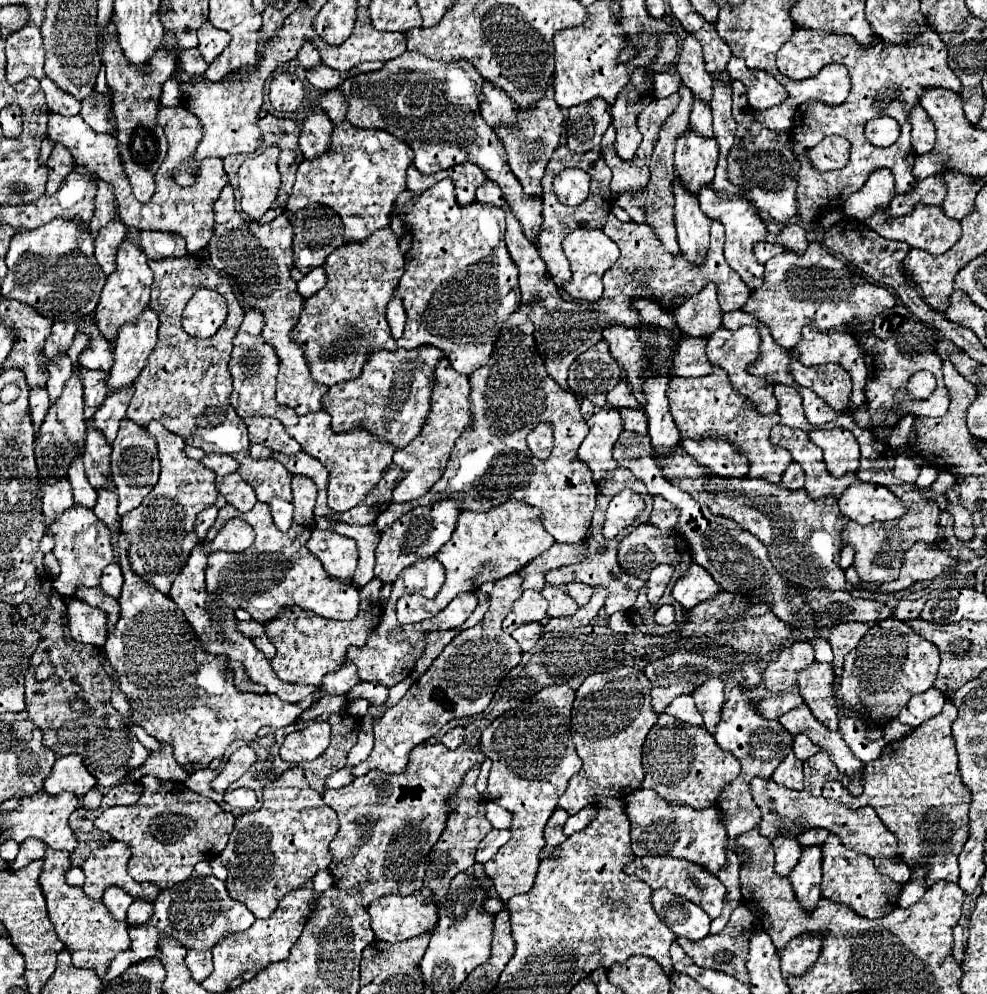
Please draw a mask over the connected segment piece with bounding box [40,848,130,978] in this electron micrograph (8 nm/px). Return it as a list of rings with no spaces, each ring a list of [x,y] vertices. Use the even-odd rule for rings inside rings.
[[[48,848],[44,856],[44,868],[40,874],[40,886],[48,902],[48,916],[56,928],[58,938],[72,954],[72,964],[78,968],[92,968],[100,978],[106,976],[112,958],[130,948],[128,942],[128,920],[116,920],[110,910],[86,896],[82,886],[70,886],[64,878],[64,872],[70,868],[70,854]]]

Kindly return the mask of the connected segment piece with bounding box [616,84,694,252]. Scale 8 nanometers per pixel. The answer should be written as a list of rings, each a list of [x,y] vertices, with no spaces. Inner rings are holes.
[[[680,84],[678,88],[678,94],[680,94],[680,102],[678,102],[678,108],[664,120],[664,124],[660,126],[660,132],[658,132],[658,140],[656,140],[656,146],[654,146],[654,152],[652,152],[652,160],[650,160],[650,182],[646,186],[644,192],[638,192],[638,194],[626,194],[626,196],[618,196],[616,198],[616,204],[620,208],[624,208],[630,218],[634,222],[646,222],[646,224],[652,224],[656,228],[656,234],[660,236],[660,240],[664,242],[664,246],[670,250],[670,252],[678,252],[678,242],[676,242],[676,228],[672,224],[672,156],[674,156],[674,142],[676,142],[676,132],[684,132],[684,128],[688,128],[688,118],[690,118],[690,110],[692,110],[692,92]]]

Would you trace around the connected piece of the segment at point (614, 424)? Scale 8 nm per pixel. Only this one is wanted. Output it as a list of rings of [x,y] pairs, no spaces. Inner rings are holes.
[[[612,406],[600,408],[590,420],[588,420],[590,432],[580,444],[578,456],[580,460],[588,462],[594,482],[600,482],[608,478],[608,472],[612,472],[618,464],[612,458],[612,444],[618,440],[618,434],[624,430],[622,428],[622,418],[620,412]]]

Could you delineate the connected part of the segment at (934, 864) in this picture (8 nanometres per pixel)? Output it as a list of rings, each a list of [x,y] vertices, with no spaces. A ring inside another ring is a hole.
[[[948,698],[942,712],[934,718],[926,720],[924,724],[916,726],[908,736],[896,742],[888,742],[882,750],[882,754],[866,764],[864,770],[864,792],[862,796],[852,796],[846,788],[842,788],[840,782],[828,782],[824,784],[824,798],[838,800],[850,808],[858,806],[872,806],[880,820],[898,836],[900,840],[900,854],[904,862],[910,868],[924,868],[928,872],[926,876],[926,888],[934,886],[938,880],[946,882],[958,882],[958,854],[962,852],[966,840],[968,840],[968,804],[970,804],[970,792],[964,788],[958,772],[958,756],[956,746],[952,740],[952,722],[956,720],[956,706]]]

